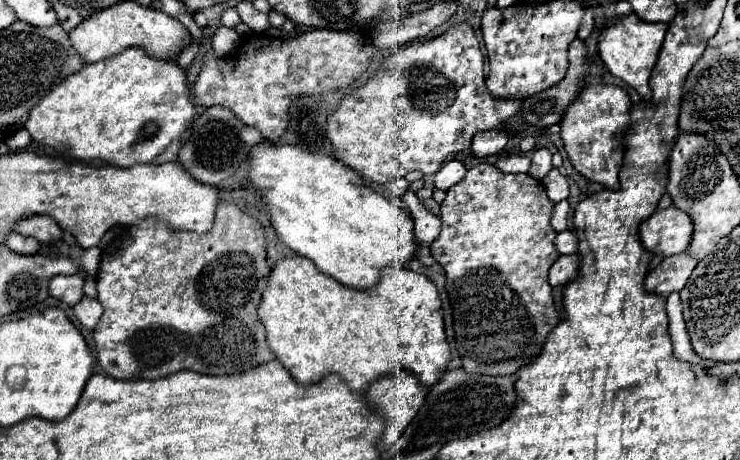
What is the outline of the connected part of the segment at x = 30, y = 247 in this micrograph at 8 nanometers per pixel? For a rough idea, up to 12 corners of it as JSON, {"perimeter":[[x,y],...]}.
{"perimeter":[[10,233],[6,243],[14,253],[36,253],[40,243],[34,237]]}

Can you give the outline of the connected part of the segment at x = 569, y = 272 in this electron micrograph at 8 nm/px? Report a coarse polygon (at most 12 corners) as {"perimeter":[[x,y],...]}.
{"perimeter":[[562,255],[550,267],[550,285],[578,279],[582,257]]}

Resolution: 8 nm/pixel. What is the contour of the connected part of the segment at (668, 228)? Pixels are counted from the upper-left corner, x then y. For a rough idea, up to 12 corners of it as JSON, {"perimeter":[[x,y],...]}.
{"perimeter":[[668,207],[642,221],[638,233],[652,255],[688,247],[692,221]]}

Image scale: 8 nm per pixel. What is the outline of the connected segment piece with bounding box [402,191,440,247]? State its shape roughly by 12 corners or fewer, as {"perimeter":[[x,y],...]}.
{"perimeter":[[416,193],[402,197],[414,219],[416,241],[430,247],[440,235],[440,219]]}

